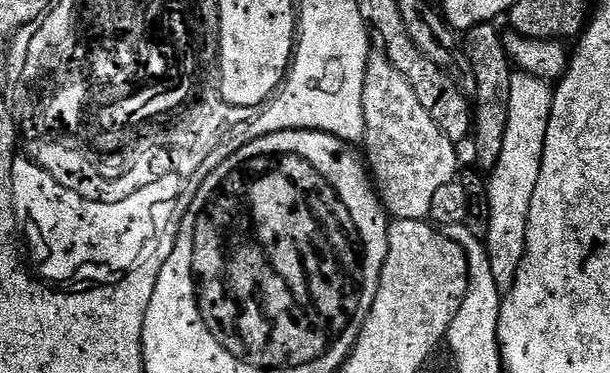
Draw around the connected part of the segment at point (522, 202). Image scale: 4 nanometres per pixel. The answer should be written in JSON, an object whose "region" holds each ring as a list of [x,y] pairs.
{"region":[[[516,71],[512,78],[512,85],[510,87],[510,97],[508,104],[508,126],[505,130],[505,144],[502,147],[500,161],[497,162],[494,169],[489,172],[491,181],[487,184],[487,236],[485,235],[485,243],[487,246],[487,253],[489,254],[489,266],[493,270],[493,282],[497,282],[497,290],[501,294],[510,292],[515,284],[517,272],[521,266],[521,258],[525,254],[525,230],[529,226],[529,206],[533,206],[533,190],[537,190],[537,178],[541,178],[541,162],[543,161],[543,151],[545,150],[545,134],[549,126],[549,114],[553,110],[553,98],[555,93],[552,85],[548,81],[537,78],[528,72]]]}

